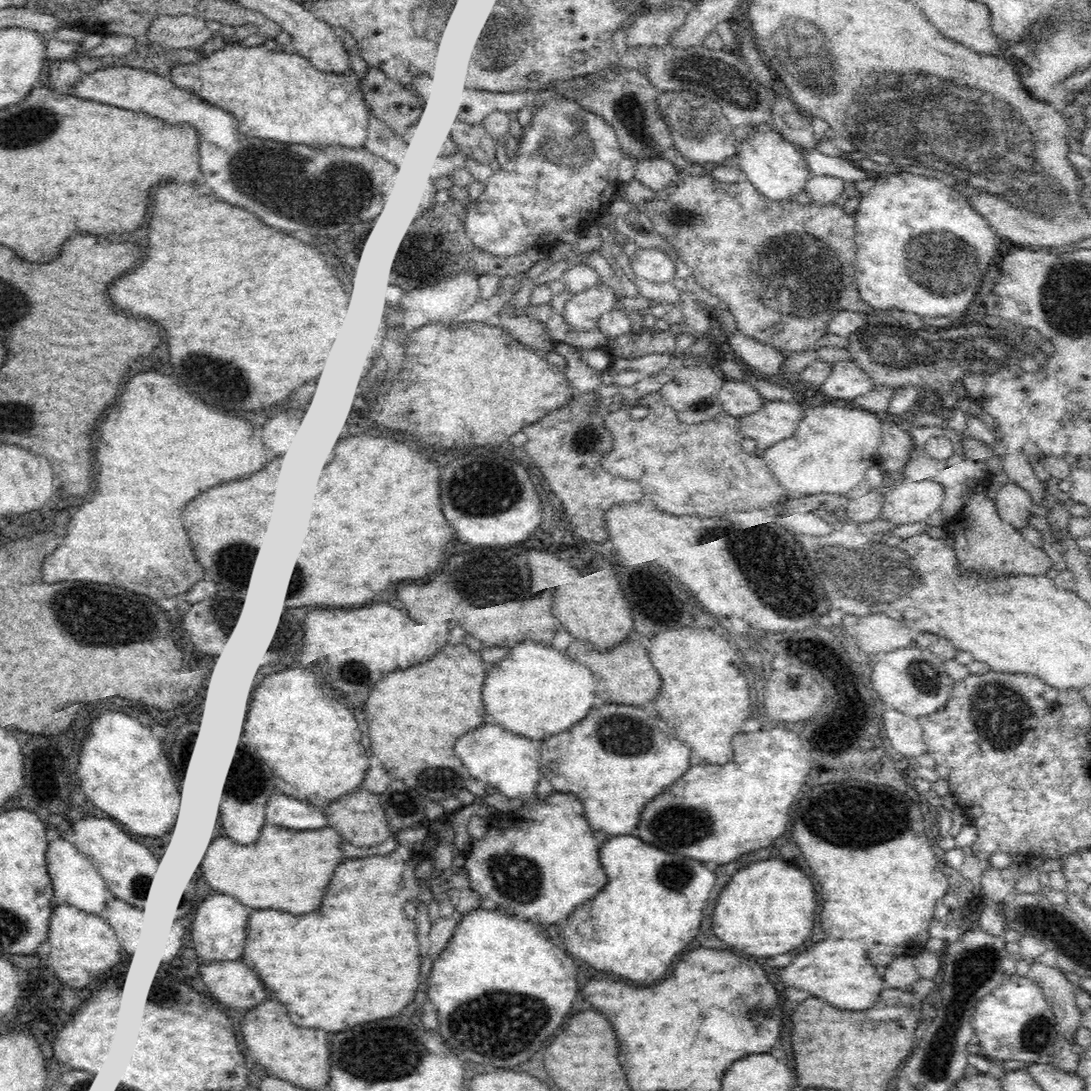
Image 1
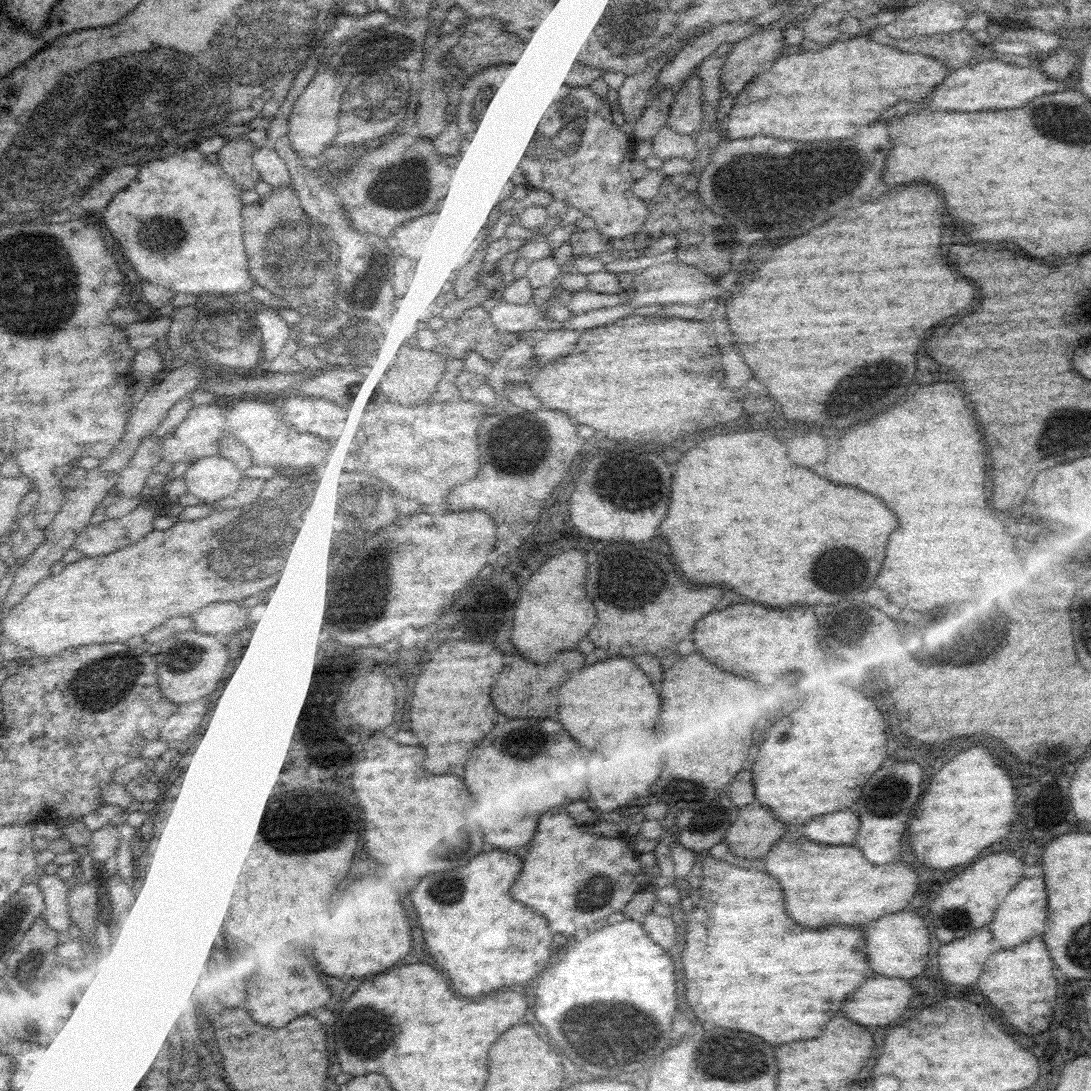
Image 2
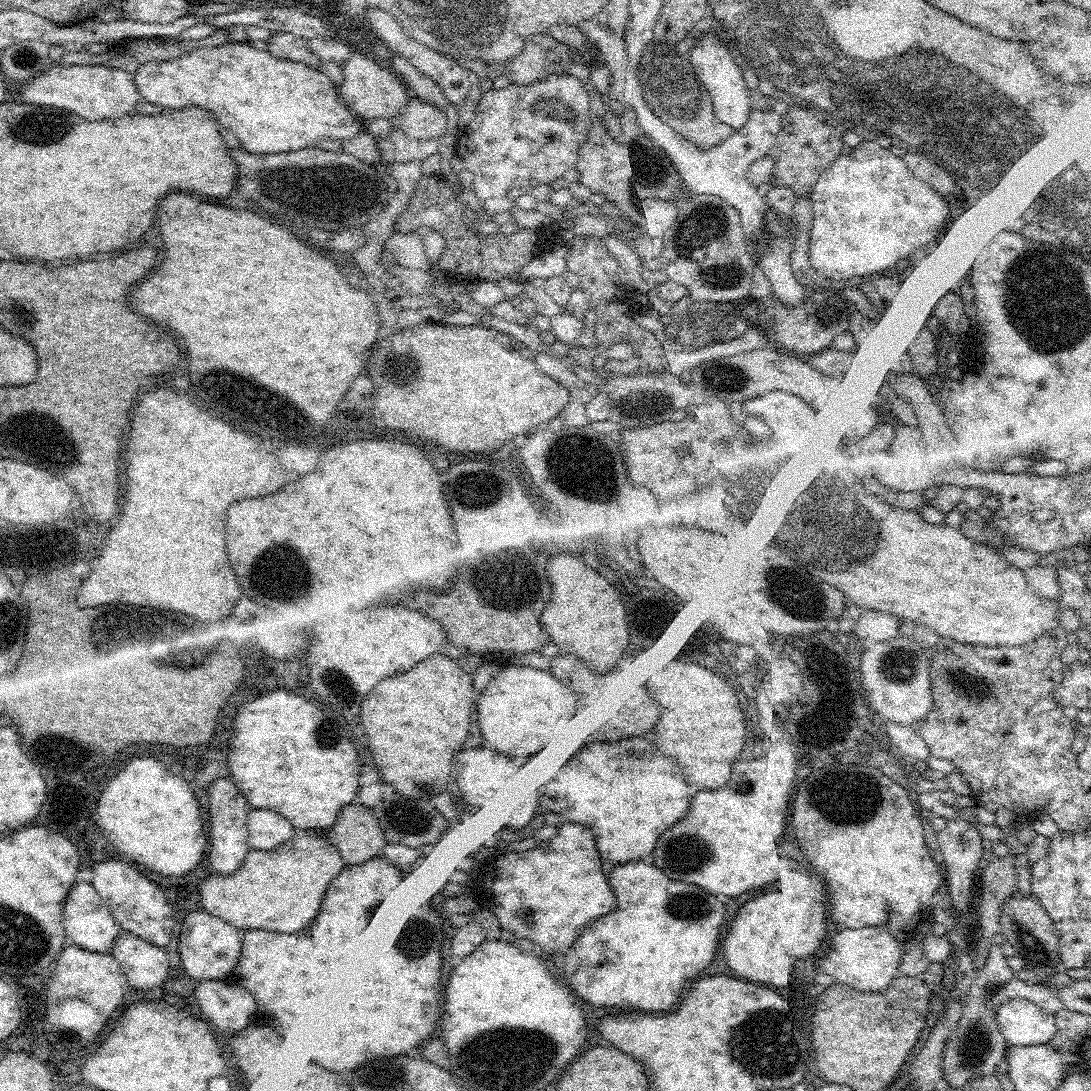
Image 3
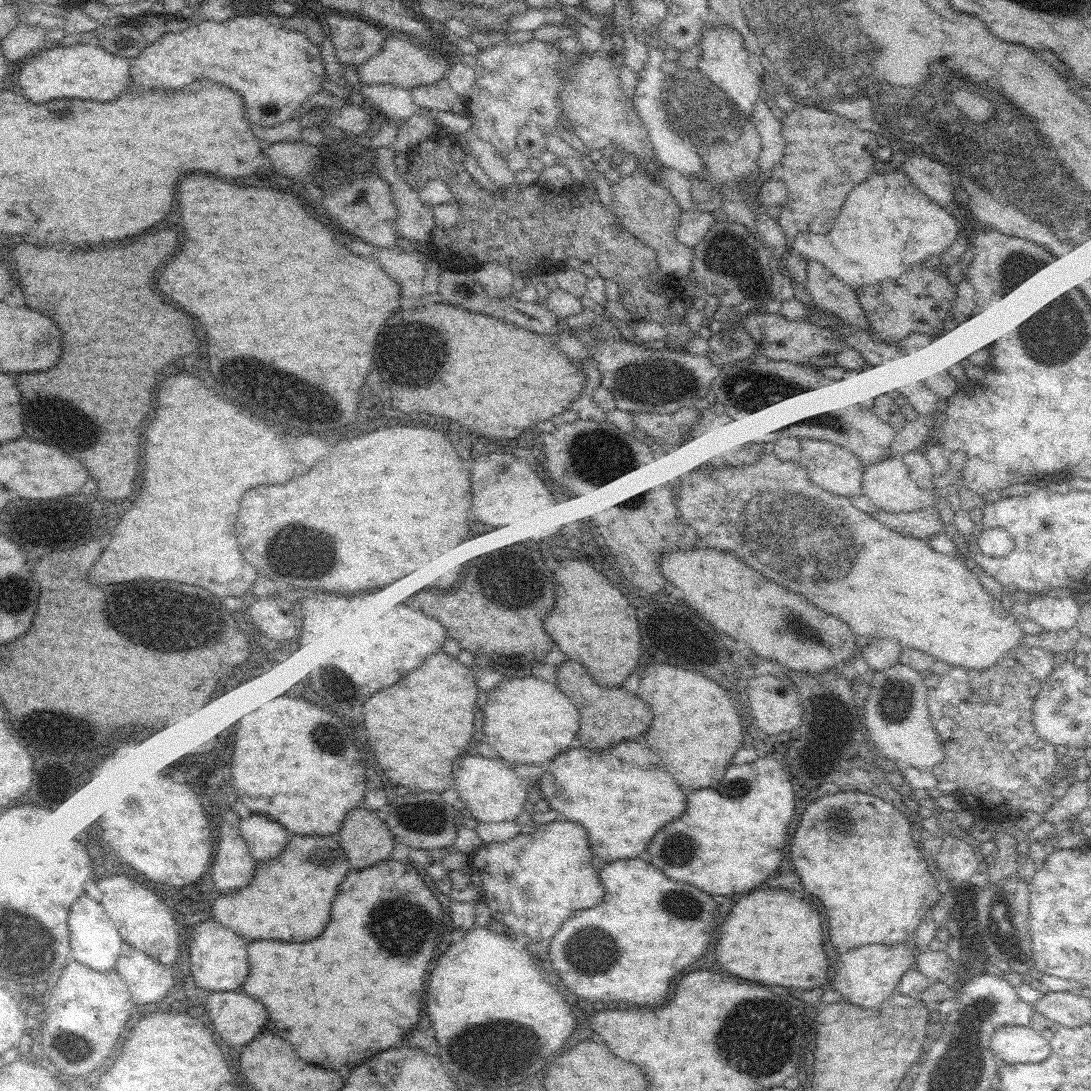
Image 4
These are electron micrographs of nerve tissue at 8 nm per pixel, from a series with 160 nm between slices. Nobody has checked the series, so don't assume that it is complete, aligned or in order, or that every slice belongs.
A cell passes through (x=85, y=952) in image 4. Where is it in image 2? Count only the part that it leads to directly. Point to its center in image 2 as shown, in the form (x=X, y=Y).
(x=1021, y=914)

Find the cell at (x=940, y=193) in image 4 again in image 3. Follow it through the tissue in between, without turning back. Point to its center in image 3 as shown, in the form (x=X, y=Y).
(x=930, y=172)

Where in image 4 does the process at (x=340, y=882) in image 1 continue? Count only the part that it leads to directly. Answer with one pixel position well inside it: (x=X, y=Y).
(x=341, y=998)

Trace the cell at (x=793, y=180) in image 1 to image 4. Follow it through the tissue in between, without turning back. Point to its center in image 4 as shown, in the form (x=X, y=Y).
(x=724, y=60)

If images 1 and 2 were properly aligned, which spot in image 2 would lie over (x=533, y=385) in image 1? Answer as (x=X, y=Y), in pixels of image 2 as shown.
(x=579, y=378)

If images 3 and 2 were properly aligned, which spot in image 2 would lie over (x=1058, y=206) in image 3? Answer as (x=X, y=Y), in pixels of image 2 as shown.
(x=21, y=196)

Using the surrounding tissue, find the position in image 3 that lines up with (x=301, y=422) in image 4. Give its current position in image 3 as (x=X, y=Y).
(x=287, y=438)

